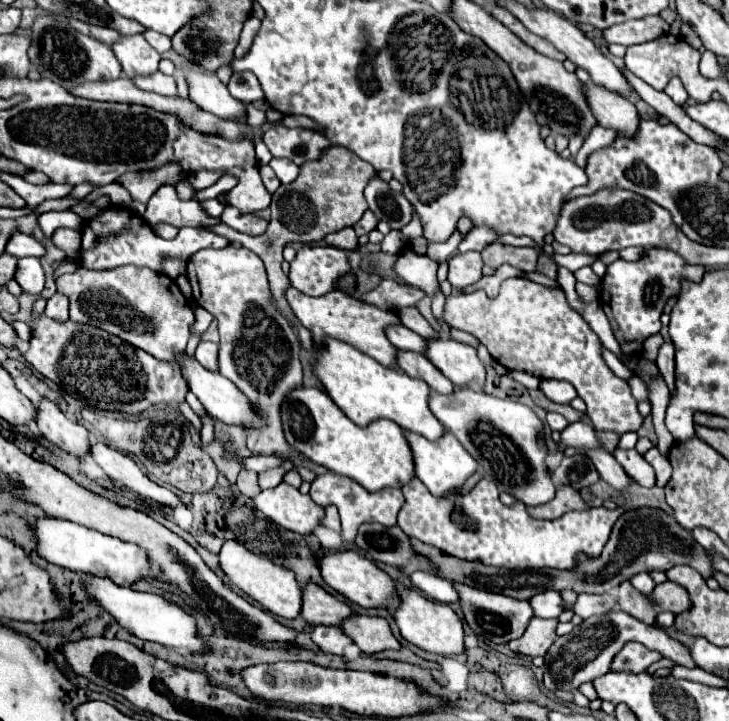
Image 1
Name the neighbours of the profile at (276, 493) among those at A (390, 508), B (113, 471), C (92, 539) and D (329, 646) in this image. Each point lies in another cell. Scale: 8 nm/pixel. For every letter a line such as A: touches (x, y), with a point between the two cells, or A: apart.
A: touches (315, 501)
B: apart
C: apart
D: apart

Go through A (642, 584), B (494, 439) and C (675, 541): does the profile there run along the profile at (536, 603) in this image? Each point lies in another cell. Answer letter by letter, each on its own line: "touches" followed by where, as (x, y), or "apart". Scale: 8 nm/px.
A: apart
B: apart
C: touches (543, 591)

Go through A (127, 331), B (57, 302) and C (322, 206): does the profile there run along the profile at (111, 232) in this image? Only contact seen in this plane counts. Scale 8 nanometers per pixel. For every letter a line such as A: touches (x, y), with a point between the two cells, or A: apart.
A: touches (122, 265)
B: apart
C: touches (219, 235)

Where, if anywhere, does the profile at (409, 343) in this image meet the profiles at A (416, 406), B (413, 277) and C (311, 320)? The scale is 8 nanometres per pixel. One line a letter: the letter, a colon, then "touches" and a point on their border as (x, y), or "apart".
A: apart
B: apart
C: touches (388, 337)

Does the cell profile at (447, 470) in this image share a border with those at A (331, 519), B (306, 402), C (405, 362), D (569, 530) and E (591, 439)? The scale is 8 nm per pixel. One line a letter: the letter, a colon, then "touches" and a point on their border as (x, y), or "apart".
A: apart
B: touches (412, 452)
C: apart
D: touches (430, 492)
E: apart

